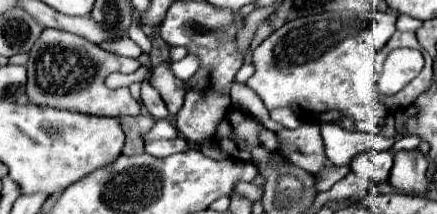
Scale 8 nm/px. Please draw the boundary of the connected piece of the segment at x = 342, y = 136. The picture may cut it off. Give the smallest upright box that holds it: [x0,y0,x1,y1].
[321,124,393,166]

